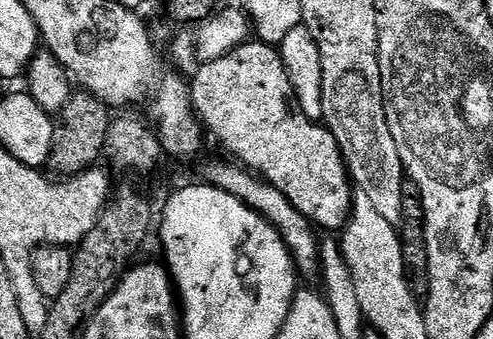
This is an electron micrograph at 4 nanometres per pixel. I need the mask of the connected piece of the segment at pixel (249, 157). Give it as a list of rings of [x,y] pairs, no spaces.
[[[250,39],[228,55],[201,62],[197,67],[199,69],[190,81],[190,98],[205,132],[209,136],[211,133],[235,157],[235,162],[281,191],[300,215],[308,218],[319,230],[341,230],[350,220],[350,208],[354,202],[355,186],[350,180],[350,171],[330,130],[325,124],[310,121],[304,115],[281,52],[273,45]]]

